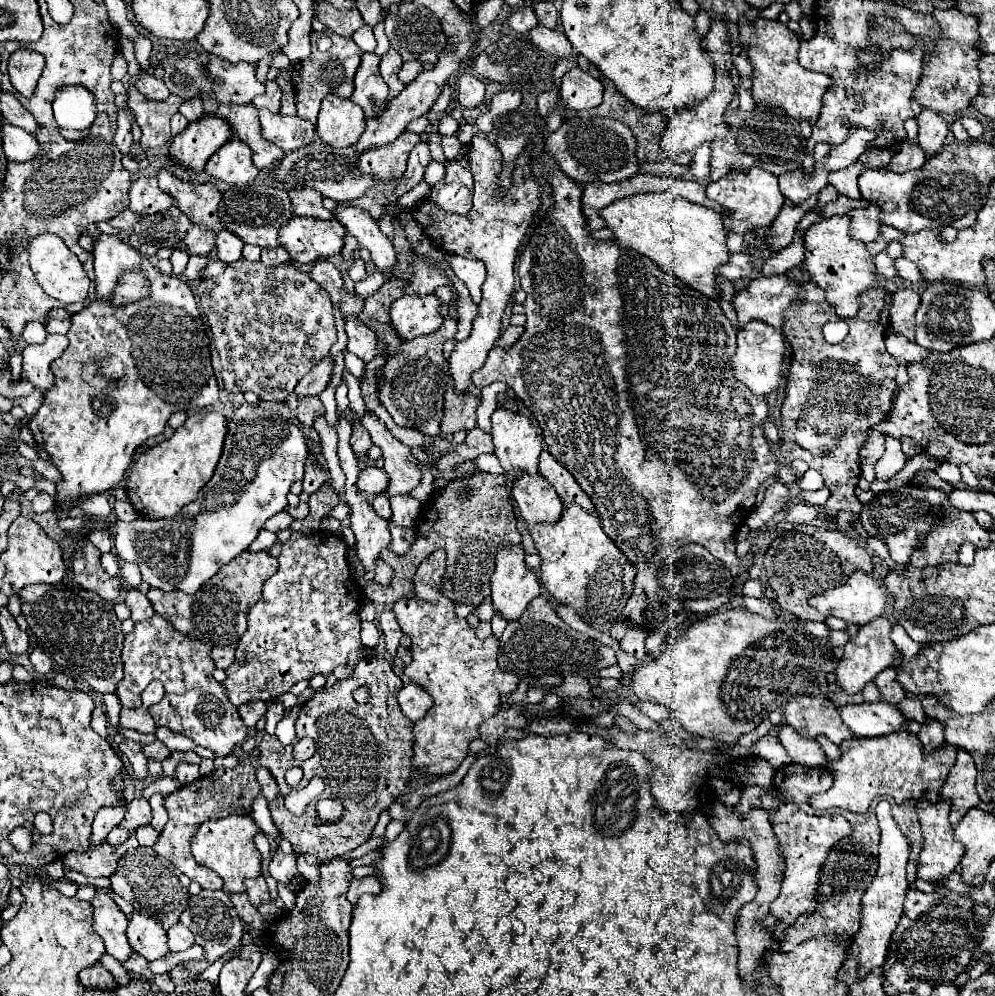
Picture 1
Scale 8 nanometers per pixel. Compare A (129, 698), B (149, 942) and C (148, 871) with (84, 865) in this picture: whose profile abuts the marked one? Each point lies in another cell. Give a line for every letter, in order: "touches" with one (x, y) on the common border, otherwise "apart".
A: apart
B: apart
C: touches (120, 858)

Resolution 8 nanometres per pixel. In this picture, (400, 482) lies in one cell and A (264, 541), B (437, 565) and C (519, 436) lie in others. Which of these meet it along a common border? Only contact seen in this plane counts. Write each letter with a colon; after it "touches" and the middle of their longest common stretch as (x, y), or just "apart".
A: apart
B: apart
C: apart

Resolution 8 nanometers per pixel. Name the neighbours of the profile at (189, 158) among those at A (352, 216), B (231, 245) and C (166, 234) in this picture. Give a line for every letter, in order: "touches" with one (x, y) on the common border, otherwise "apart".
A: apart
B: apart
C: apart

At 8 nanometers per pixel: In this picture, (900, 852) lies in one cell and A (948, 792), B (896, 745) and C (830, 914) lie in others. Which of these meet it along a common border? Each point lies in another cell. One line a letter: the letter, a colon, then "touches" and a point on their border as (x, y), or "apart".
A: apart
B: touches (886, 798)
C: touches (872, 878)

